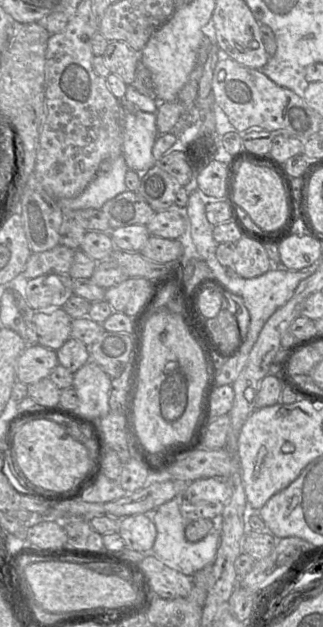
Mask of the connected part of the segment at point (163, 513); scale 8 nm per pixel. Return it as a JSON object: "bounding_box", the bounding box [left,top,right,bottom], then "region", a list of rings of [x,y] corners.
{"bounding_box":[151,497,220,576],"region":[[[175,497],[172,500],[157,507],[151,513],[151,516],[156,526],[156,539],[154,541],[151,553],[155,555],[157,558],[159,558],[165,565],[184,575],[193,576],[196,572],[204,569],[205,567],[213,563],[220,540],[219,529],[216,528],[216,522],[215,528],[211,530],[203,539],[197,542],[189,542],[185,537],[184,530],[186,525],[190,521],[187,521],[181,515],[179,507],[179,497]]]}

